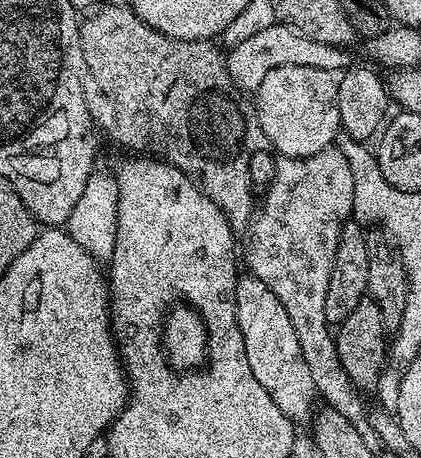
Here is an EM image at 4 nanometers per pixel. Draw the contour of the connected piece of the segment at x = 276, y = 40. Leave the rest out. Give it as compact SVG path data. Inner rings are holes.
M275 22L266 30L253 35L252 38L231 47L226 56L226 65L239 88L250 94L260 86L260 82L264 82L264 74L268 74L268 70L276 70L280 66L303 64L316 66L316 70L328 70L338 74L351 63L350 54L345 48L328 46L324 42L312 42L312 38L308 38L304 33L289 28L281 22Z

